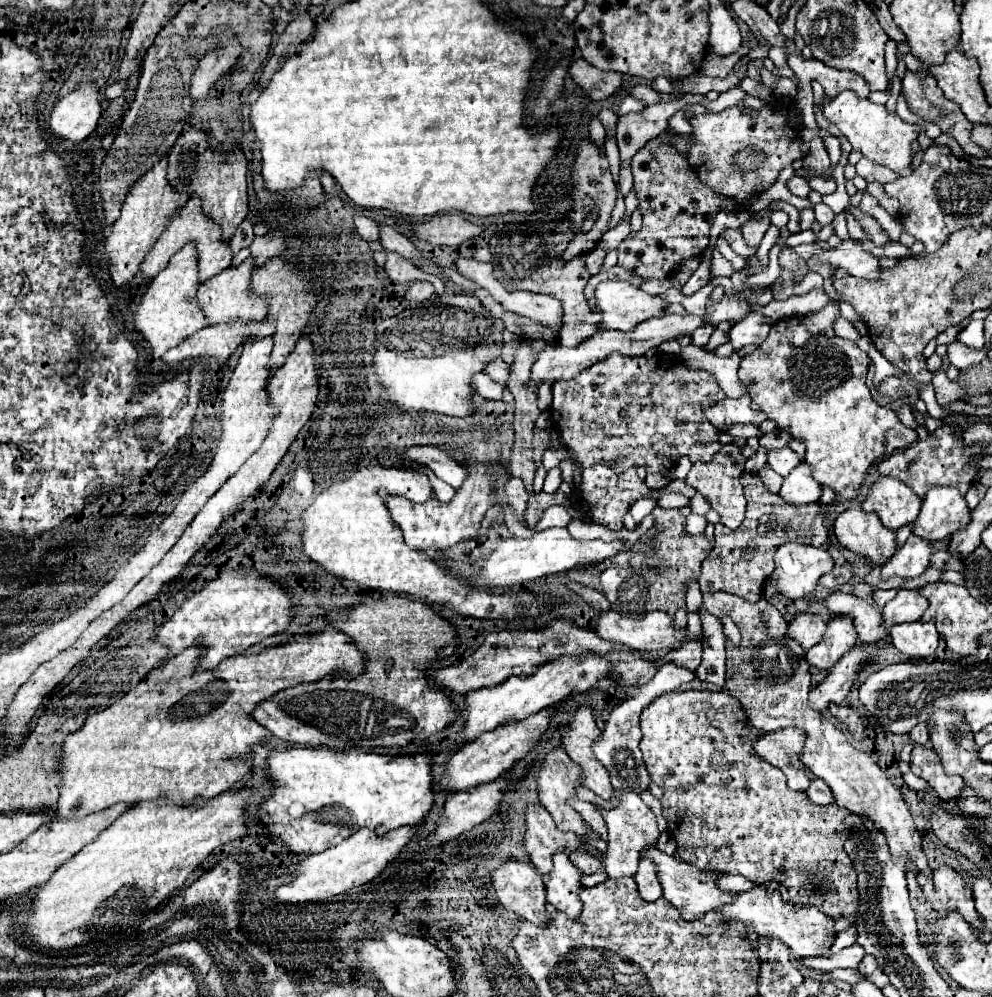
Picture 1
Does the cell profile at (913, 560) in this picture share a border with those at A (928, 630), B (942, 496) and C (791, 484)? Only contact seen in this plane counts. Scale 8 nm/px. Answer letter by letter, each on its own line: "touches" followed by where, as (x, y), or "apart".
A: apart
B: touches (921, 537)
C: apart

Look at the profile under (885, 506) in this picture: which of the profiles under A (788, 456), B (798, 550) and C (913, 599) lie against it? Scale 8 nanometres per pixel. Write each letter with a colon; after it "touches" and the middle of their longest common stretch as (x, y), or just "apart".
A: apart
B: apart
C: apart

